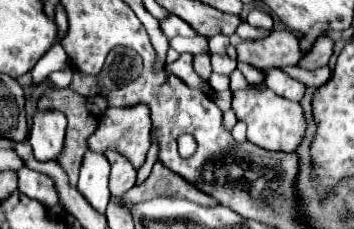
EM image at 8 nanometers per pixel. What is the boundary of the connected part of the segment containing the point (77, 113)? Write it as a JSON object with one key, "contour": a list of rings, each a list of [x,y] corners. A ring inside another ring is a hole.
{"contour":[[[57,89],[57,93],[45,93],[45,109],[61,111],[67,117],[67,145],[73,145],[73,155],[67,155],[63,169],[69,175],[69,183],[75,187],[79,179],[81,157],[87,151],[87,139],[97,129],[99,121],[87,111],[85,97],[73,89]]]}

